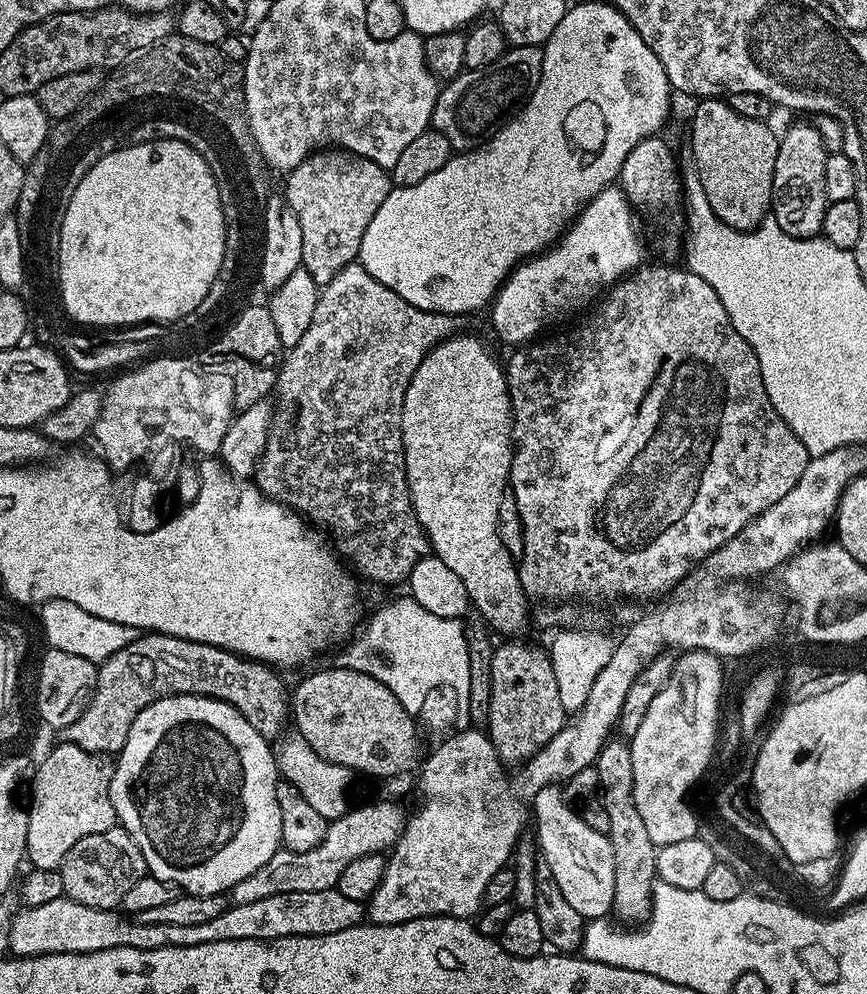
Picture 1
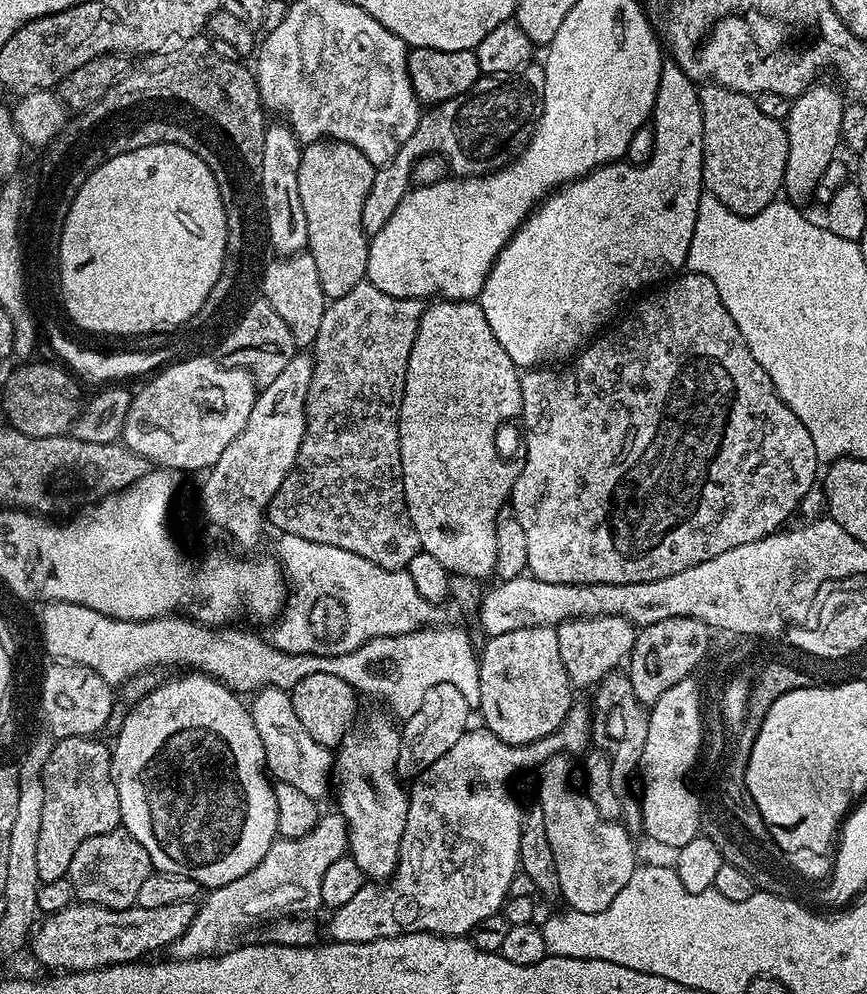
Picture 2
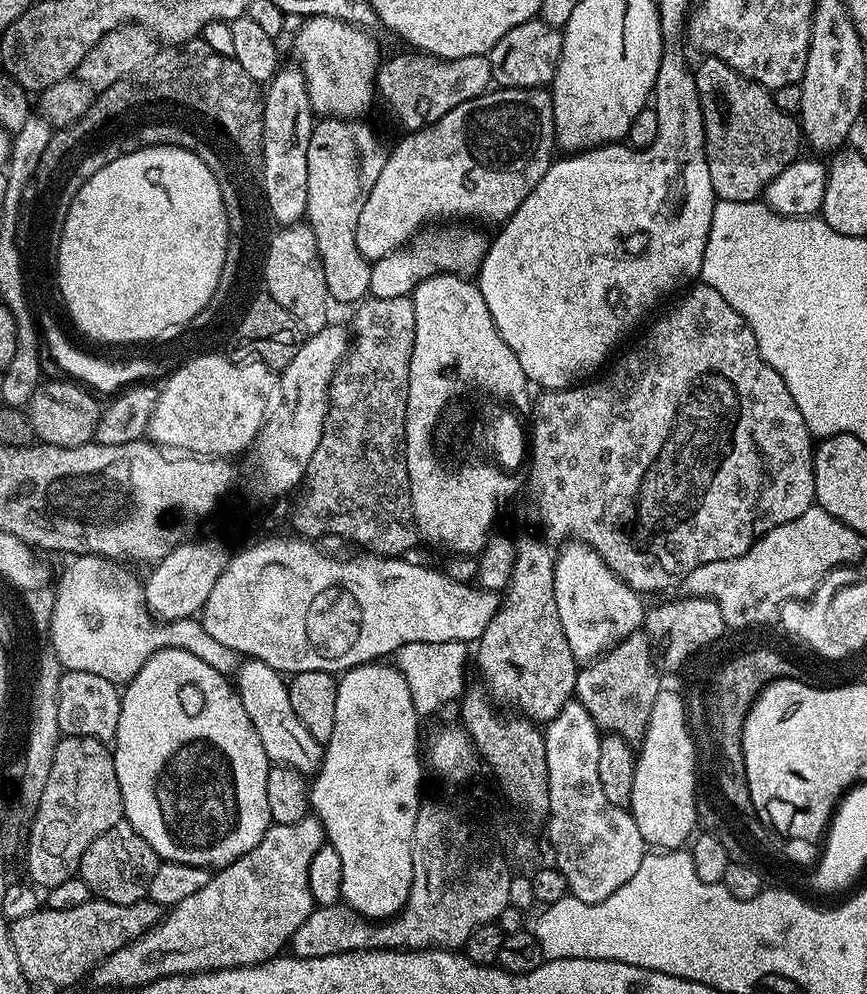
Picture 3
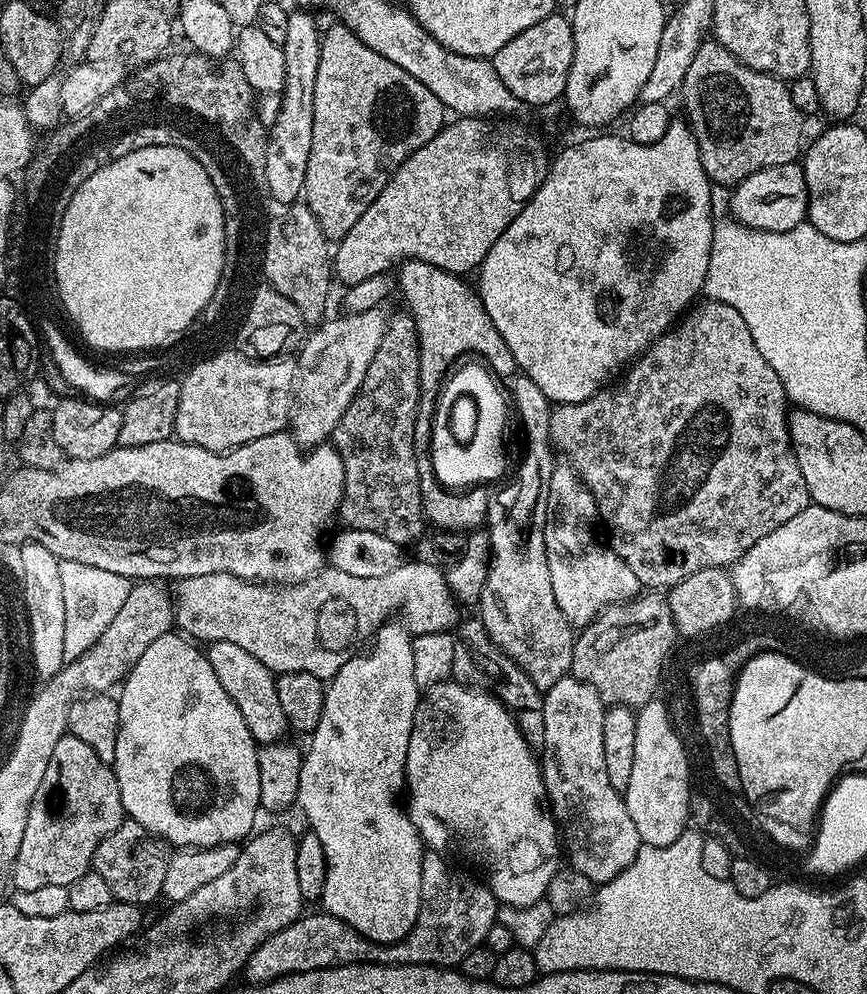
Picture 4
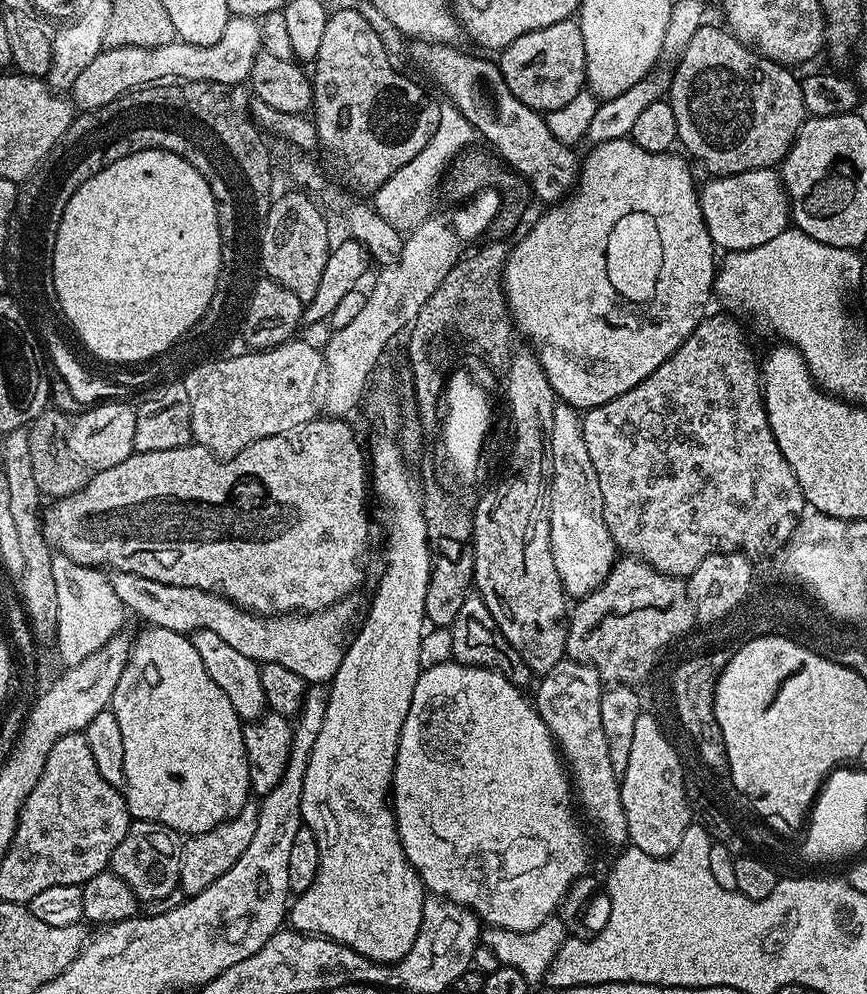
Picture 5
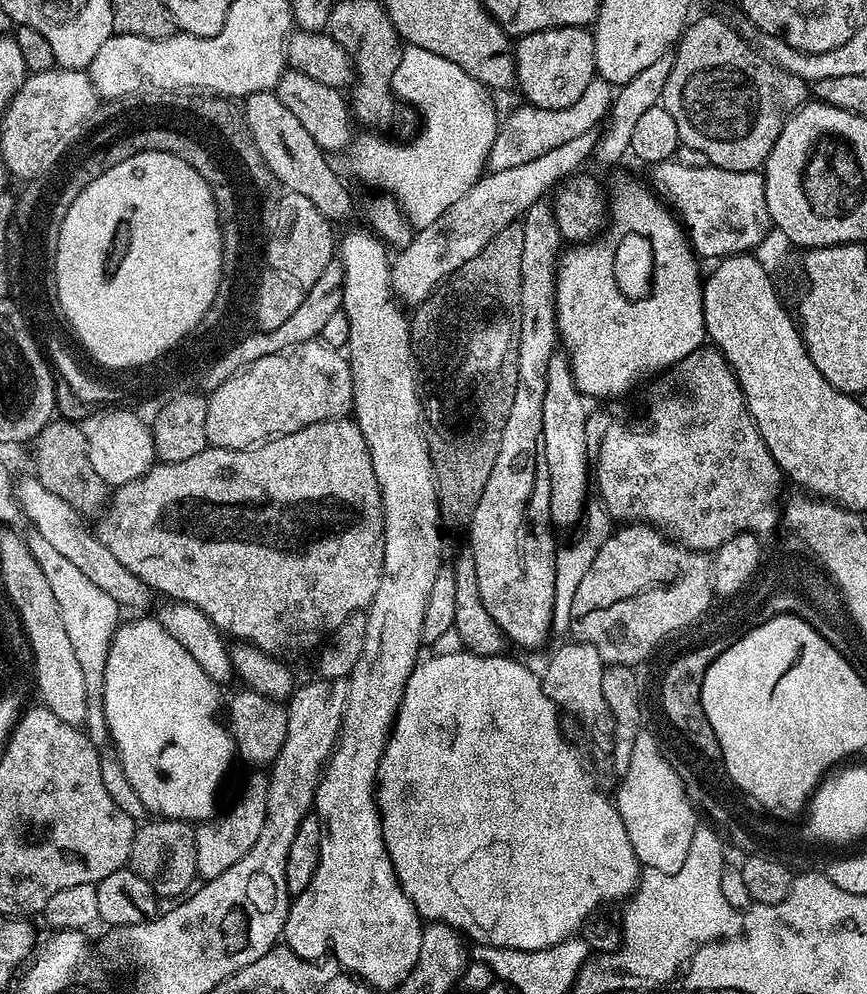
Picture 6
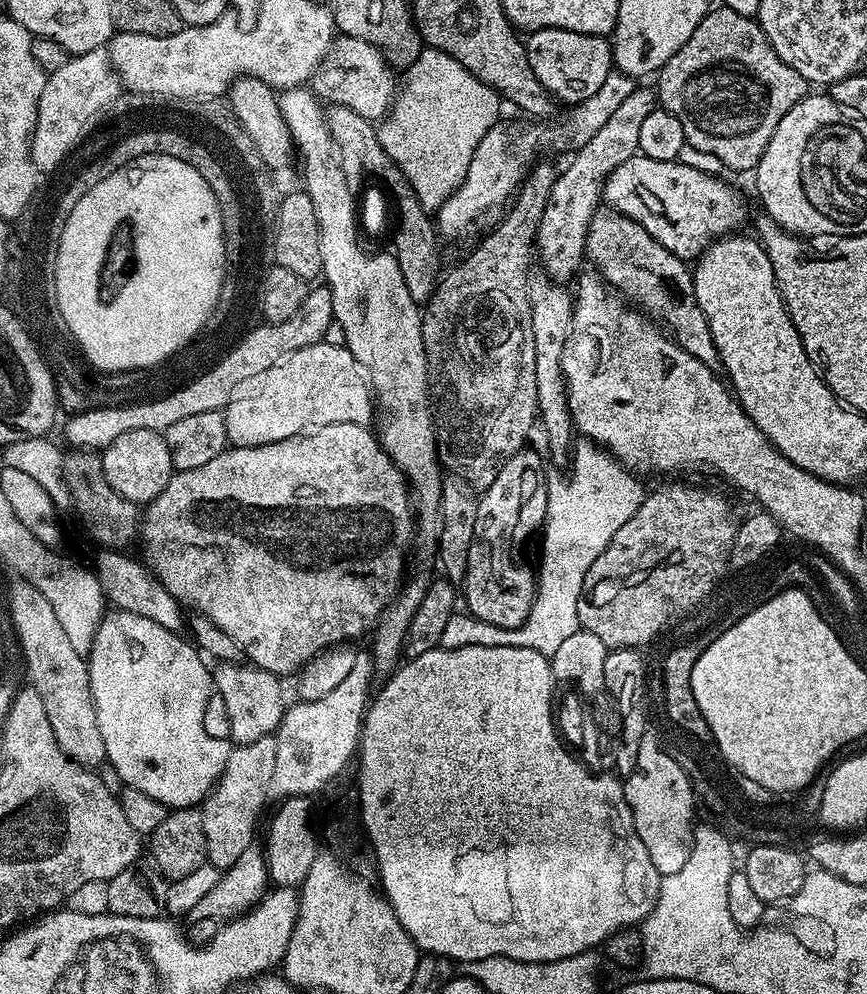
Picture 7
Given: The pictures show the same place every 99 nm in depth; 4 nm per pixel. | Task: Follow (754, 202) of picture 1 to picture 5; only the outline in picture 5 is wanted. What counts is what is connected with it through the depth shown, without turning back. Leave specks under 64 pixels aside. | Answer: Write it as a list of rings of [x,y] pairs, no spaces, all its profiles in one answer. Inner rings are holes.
[[[710,22],[700,27],[690,39],[690,44],[686,46],[685,53],[675,63],[674,69],[676,69],[676,73],[674,71],[671,73],[670,87],[666,96],[674,110],[674,122],[678,122],[678,141],[682,148],[684,144],[685,150],[683,149],[683,151],[693,161],[701,160],[712,171],[712,174],[715,174],[717,177],[733,176],[734,174],[742,174],[750,170],[758,170],[759,168],[776,168],[783,161],[785,154],[790,150],[790,146],[798,134],[798,130],[804,125],[806,119],[800,80],[798,76],[792,73],[794,71],[789,70],[785,65],[777,64],[775,60],[769,60],[768,57],[761,56],[759,52],[749,48],[739,38],[732,35],[727,27],[715,28]]]

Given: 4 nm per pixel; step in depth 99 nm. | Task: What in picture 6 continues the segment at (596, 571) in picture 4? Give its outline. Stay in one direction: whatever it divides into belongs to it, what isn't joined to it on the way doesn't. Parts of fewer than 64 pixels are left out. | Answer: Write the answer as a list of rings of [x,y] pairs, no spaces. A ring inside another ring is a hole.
[[[557,352],[554,353],[550,358],[550,363],[547,367],[547,378],[546,378],[546,393],[545,393],[545,401],[543,403],[542,408],[542,424],[543,424],[543,444],[546,446],[546,464],[547,470],[550,473],[550,502],[548,503],[547,507],[551,512],[550,522],[555,527],[562,527],[568,528],[574,525],[576,522],[577,524],[583,519],[583,516],[586,512],[586,507],[589,501],[588,497],[588,488],[592,486],[592,464],[590,461],[590,456],[588,460],[588,410],[586,408],[587,399],[585,398],[584,394],[577,390],[577,384],[573,380],[573,372],[572,367],[569,365],[568,357],[565,353]]]

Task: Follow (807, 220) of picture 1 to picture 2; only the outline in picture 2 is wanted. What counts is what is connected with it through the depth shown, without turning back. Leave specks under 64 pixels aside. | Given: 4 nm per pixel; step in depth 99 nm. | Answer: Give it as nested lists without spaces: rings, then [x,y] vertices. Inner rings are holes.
[[[817,82],[792,100],[792,109],[786,121],[788,129],[788,157],[784,171],[783,195],[788,203],[804,206],[816,194],[816,183],[826,174],[826,166],[837,155],[836,147],[841,147],[840,130],[846,109],[846,100],[840,97],[839,87],[831,88],[828,84]]]

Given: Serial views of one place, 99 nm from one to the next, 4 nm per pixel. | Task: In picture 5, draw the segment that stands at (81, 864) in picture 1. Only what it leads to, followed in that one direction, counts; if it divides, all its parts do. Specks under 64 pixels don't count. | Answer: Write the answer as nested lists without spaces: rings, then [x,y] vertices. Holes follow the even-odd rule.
[[[133,819],[128,827],[126,838],[118,842],[118,850],[114,850],[110,870],[134,890],[134,894],[142,902],[148,900],[164,900],[173,891],[177,891],[180,883],[180,844],[166,826],[150,820]]]

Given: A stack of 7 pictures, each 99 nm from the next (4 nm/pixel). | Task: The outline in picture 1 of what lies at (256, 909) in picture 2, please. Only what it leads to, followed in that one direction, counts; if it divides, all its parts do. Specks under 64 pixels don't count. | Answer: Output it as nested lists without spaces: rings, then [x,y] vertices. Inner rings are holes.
[[[380,800],[377,804],[364,804],[361,808],[353,807],[346,814],[342,814],[342,818],[329,823],[326,838],[322,838],[322,842],[318,842],[318,846],[314,846],[314,850],[305,852],[281,850],[274,854],[274,858],[270,858],[270,862],[266,862],[266,866],[254,870],[254,874],[250,874],[250,878],[242,878],[242,882],[238,882],[230,889],[231,903],[258,902],[258,898],[270,898],[270,894],[282,894],[283,892],[309,892],[310,890],[335,888],[338,878],[342,878],[342,870],[346,870],[346,866],[350,866],[350,862],[354,862],[354,858],[362,858],[366,854],[375,852],[383,853],[385,850],[391,849],[392,845],[397,844],[400,841],[400,835],[404,833],[405,823],[406,812],[403,812],[392,800]]]

